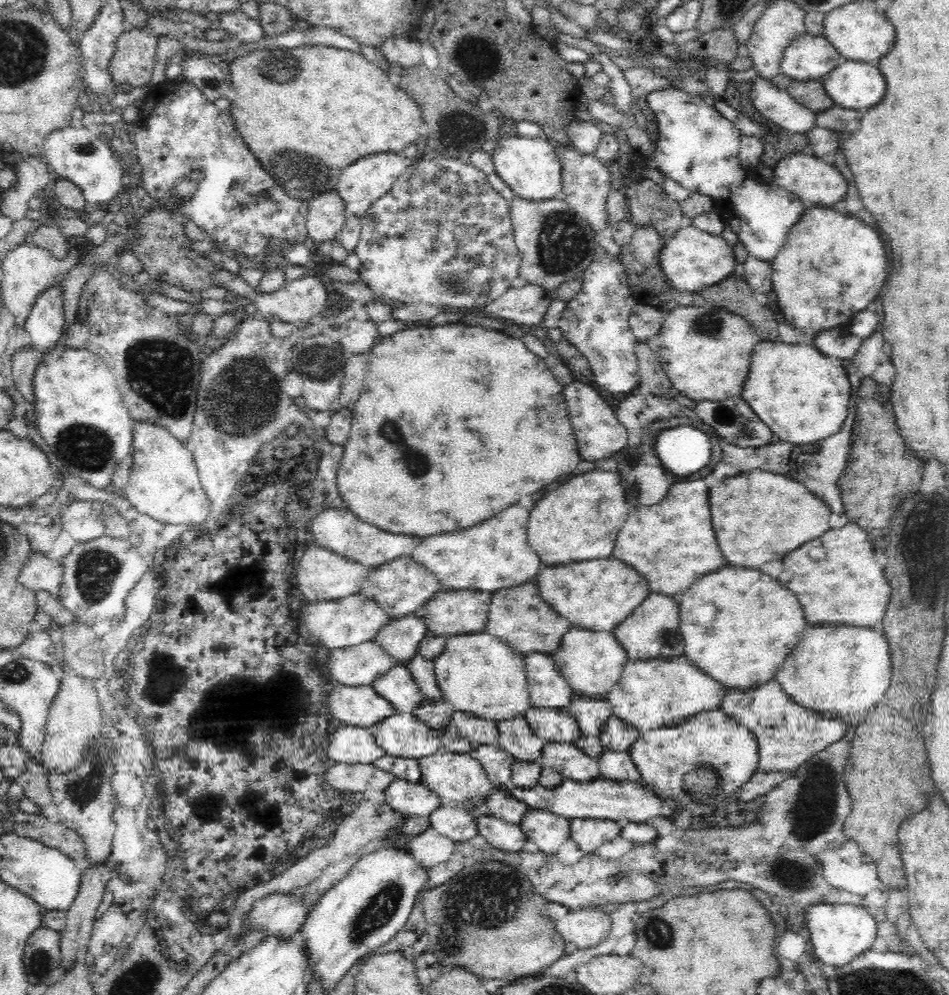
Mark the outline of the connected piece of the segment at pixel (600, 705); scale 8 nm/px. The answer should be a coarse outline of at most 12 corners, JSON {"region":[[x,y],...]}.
{"region":[[573,696],[566,709],[584,735],[599,736],[612,705]]}

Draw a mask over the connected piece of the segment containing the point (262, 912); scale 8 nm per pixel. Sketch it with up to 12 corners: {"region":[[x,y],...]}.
{"region":[[292,893],[256,901],[245,934],[262,928],[274,936],[300,934],[306,903]]}

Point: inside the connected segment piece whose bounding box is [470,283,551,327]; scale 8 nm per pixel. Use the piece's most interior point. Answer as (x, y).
(522, 305)

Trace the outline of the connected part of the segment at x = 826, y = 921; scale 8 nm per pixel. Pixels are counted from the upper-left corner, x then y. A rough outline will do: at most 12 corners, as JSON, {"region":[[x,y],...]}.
{"region":[[859,904],[805,907],[814,954],[844,967],[876,937]]}

